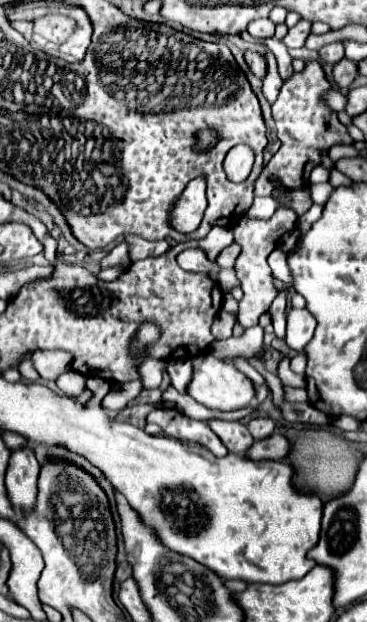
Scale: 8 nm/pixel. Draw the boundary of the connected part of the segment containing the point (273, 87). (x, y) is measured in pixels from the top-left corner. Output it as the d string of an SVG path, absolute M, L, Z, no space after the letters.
M273 54L267 56L267 66L269 66L269 68L267 68L267 76L265 76L265 80L263 80L263 94L265 94L267 102L273 104L273 102L277 100L277 94L279 94L281 86L283 86L283 80L279 78L277 62L275 62L275 56L273 56Z

